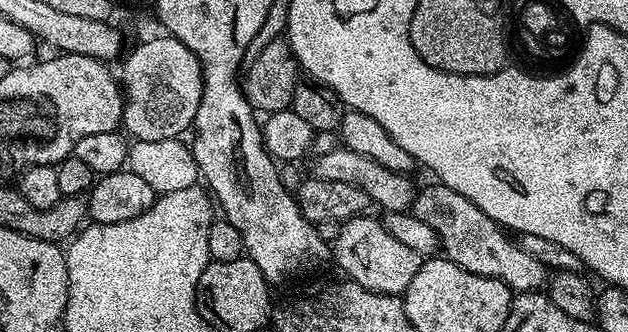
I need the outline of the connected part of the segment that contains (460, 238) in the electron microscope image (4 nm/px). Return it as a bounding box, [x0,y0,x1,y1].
[412,182,548,293]

